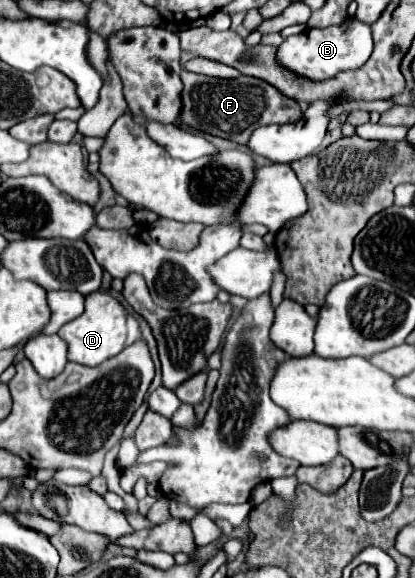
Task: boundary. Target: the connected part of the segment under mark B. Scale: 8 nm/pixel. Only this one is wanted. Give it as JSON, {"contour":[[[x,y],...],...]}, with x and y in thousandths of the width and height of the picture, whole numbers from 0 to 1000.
{"contour":[[[841,31],[822,45],[793,45],[778,52],[745,48],[725,59],[687,66],[682,76],[667,80],[663,104],[667,104],[667,114],[677,114],[716,131],[773,142],[773,138],[802,135],[822,121],[855,121],[855,118],[875,114],[884,107],[884,100],[894,97],[894,90],[899,90],[894,45]]]}

